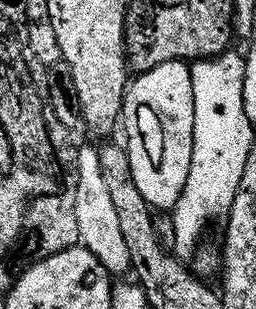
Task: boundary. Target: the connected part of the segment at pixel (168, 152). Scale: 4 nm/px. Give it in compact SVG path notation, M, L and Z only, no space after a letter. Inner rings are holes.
M170 60L148 72L138 73L123 93L121 124L127 127L127 153L125 159L131 167L131 177L145 202L155 210L174 209L177 198L189 174L191 147L193 146L193 82L191 69L184 61Z

